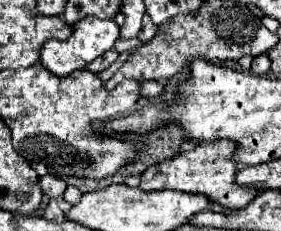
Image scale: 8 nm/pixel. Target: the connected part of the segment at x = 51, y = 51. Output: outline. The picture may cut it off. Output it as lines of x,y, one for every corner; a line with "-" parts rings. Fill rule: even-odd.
87,17
81,20
81,24
71,26
73,32
67,40
47,40
41,46
41,60
39,64
45,66
51,74
55,76
67,76
73,70
85,68
91,60
99,58
103,52
113,48
113,42
119,38
119,26
112,19
99,19
96,17

